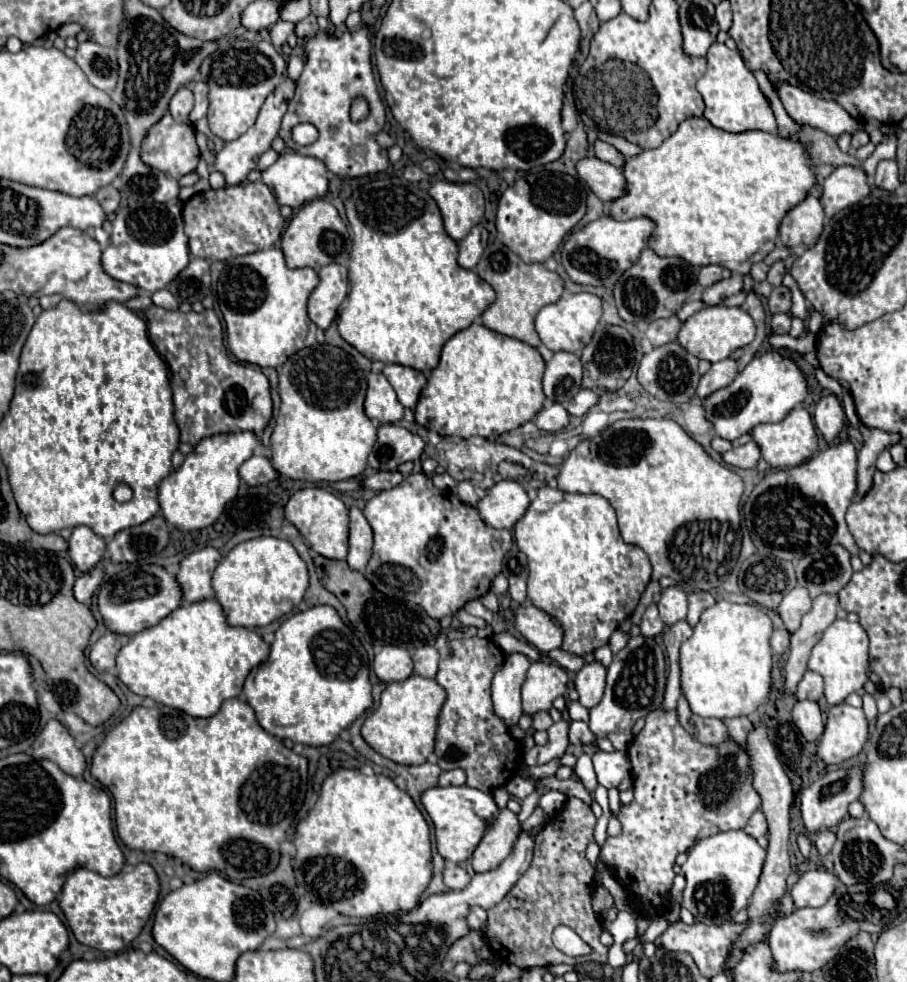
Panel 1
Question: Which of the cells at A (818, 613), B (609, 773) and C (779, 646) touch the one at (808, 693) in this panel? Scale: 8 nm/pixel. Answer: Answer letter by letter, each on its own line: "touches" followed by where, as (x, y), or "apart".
A: touches (799, 682)
B: apart
C: apart

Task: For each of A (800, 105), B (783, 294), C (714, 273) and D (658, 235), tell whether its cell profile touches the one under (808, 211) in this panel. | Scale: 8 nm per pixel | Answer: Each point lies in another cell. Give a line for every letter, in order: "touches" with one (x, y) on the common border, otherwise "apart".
A: apart
B: apart
C: apart
D: touches (785, 214)

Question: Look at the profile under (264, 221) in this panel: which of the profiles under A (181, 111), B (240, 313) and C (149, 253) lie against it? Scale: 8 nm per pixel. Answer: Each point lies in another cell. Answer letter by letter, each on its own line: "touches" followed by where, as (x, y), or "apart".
A: apart
B: touches (249, 253)
C: touches (183, 230)

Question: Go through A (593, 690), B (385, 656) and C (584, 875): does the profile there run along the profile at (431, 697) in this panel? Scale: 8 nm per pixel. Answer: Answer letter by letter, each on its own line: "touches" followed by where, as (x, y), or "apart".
A: apart
B: touches (400, 680)
C: apart

